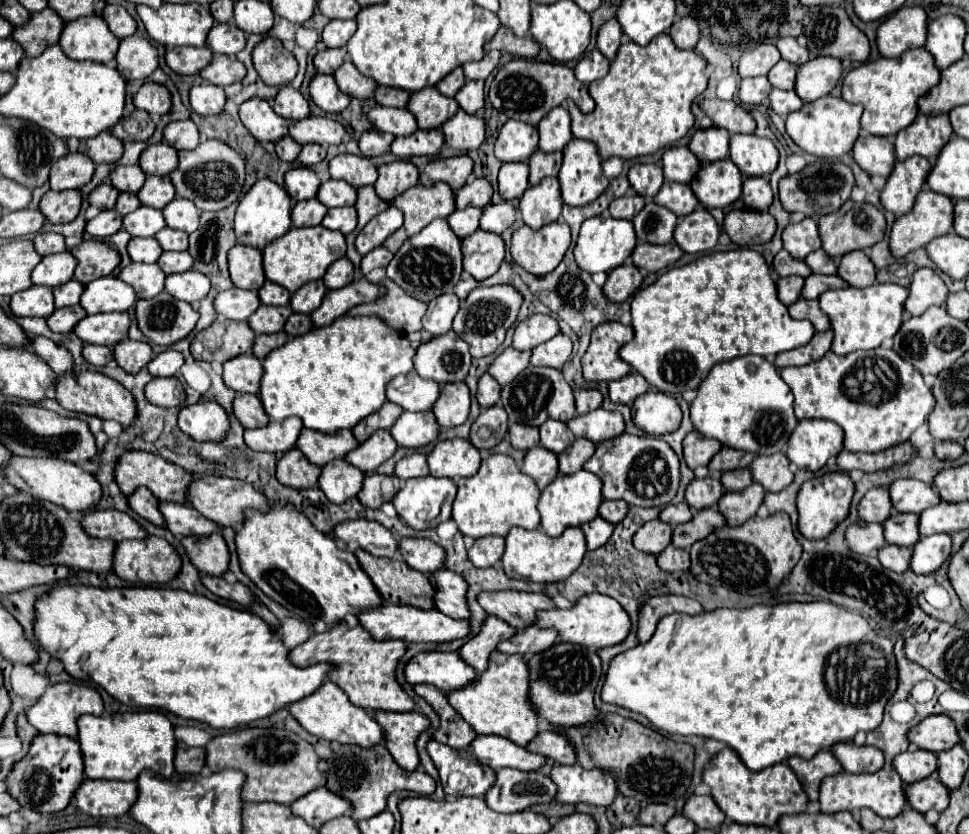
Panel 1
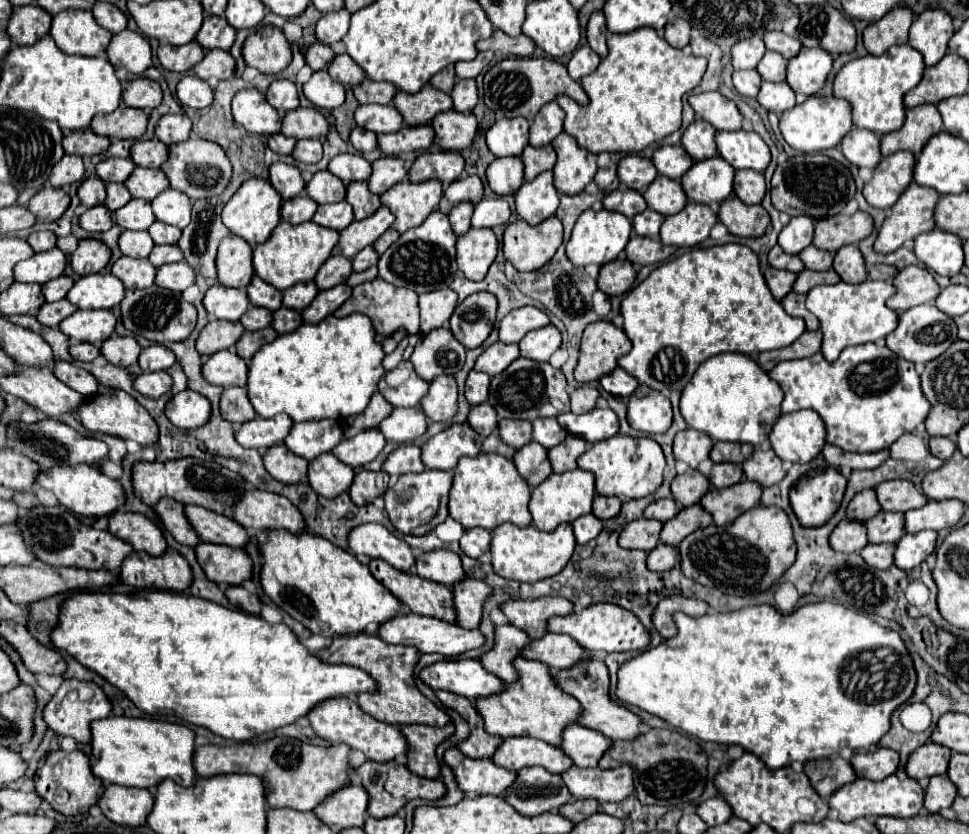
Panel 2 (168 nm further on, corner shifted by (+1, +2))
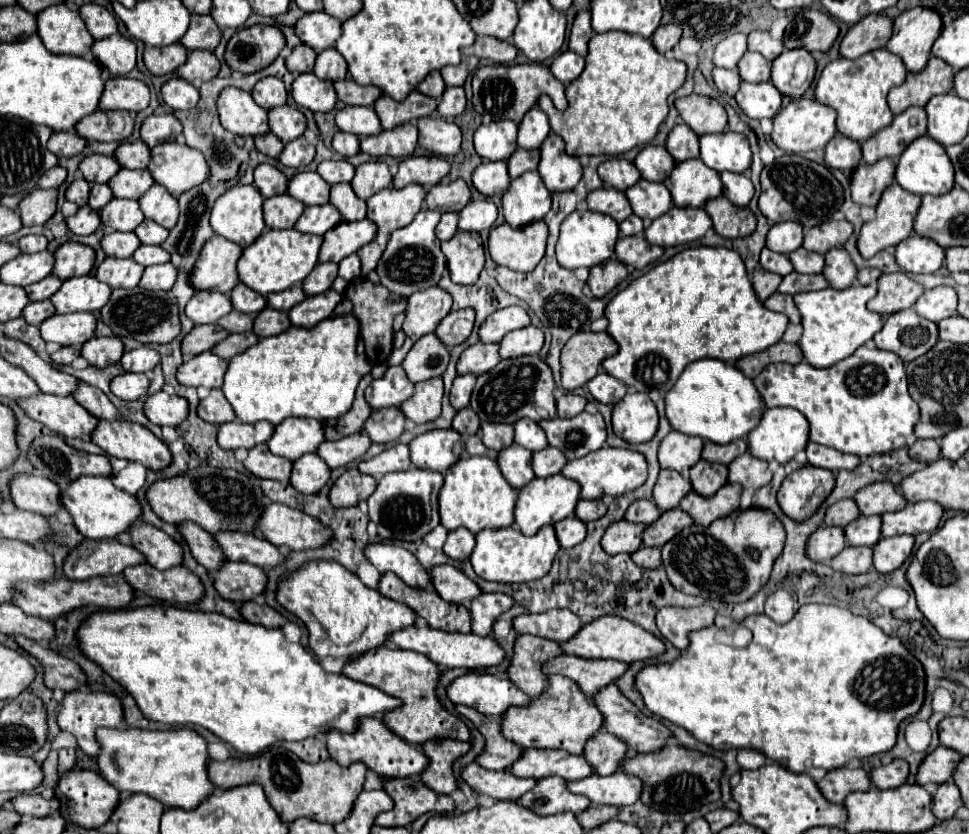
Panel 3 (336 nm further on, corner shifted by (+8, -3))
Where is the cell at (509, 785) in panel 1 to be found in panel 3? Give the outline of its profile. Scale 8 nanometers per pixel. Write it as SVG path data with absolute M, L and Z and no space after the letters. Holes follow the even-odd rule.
M558 776L538 780L538 786L532 788L532 792L526 792L518 802L542 816L558 812L574 812L578 816L592 804L586 796L572 794L566 788L566 780L560 780Z

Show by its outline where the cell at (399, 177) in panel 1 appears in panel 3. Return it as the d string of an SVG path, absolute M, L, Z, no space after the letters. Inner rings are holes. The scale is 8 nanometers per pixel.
M380 160L376 162L366 162L366 164L360 164L356 166L356 174L352 178L352 188L354 188L354 194L362 200L370 198L376 190L382 190L382 188L388 188L392 184L392 174L388 170L388 166Z

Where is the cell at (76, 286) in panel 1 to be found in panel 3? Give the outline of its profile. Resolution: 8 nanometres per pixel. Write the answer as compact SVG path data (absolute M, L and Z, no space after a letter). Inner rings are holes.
M50 274L44 280L26 286L24 290L26 290L26 294L28 294L30 300L44 300L44 298L50 298L60 286L62 286L62 280L56 278L54 274Z

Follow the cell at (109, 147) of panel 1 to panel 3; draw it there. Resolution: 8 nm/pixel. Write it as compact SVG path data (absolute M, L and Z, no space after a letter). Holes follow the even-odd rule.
M68 130L68 132L54 132L48 140L48 150L52 154L56 154L58 158L60 156L76 156L84 150L88 142L82 138L82 136L76 136L74 130Z

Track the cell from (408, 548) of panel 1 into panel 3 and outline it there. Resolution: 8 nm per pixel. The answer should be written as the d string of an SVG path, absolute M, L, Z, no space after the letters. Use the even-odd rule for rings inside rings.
M440 566L432 568L432 584L436 592L448 600L448 602L470 602L476 596L482 594L476 582L472 582L468 576L464 576L460 570L454 566Z

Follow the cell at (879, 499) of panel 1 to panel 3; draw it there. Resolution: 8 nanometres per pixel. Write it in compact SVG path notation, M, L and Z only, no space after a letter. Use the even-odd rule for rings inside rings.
M838 500L836 504L828 506L824 524L844 528L844 524L850 524L850 520L856 520L858 516L860 516L860 510L856 510L854 500Z

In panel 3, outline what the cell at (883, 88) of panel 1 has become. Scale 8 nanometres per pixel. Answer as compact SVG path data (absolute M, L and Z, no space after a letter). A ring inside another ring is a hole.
M886 48L868 52L856 60L838 58L822 70L822 74L816 82L814 98L820 104L826 104L836 110L836 114L838 114L836 128L842 136L862 142L892 122L894 114L888 108L886 96L888 96L890 88L900 86L904 82L906 74L908 72L906 72L904 64L900 64L900 58L892 52L888 52Z

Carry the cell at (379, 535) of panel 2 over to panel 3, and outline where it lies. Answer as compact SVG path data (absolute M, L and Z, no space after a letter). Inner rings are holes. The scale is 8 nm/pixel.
M370 544L366 558L380 570L382 574L394 572L400 580L414 588L426 588L430 584L430 574L422 568L418 558L396 544Z

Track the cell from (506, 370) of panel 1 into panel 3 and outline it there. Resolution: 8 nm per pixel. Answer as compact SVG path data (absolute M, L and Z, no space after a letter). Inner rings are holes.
M476 342L474 346L468 346L462 354L460 360L456 364L458 374L474 374L480 376L484 372L488 372L490 368L494 368L500 360L498 354L498 344L484 344L484 342Z

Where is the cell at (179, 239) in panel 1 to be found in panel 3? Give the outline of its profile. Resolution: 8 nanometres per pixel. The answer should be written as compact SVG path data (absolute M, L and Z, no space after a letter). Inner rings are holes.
M144 220L136 226L134 234L140 238L142 244L162 244L168 238L168 230L152 220Z

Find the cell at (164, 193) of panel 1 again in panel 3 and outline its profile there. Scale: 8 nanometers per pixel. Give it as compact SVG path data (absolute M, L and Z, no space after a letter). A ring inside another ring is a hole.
M120 170L116 176L108 180L108 186L116 198L138 200L150 186L154 184L152 174L148 170Z

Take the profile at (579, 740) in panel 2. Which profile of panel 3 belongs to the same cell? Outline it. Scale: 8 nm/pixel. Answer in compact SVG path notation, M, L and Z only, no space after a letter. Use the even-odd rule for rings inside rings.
M600 730L592 740L588 740L584 758L596 768L596 774L610 776L618 772L620 764L628 758L628 744L614 734Z

